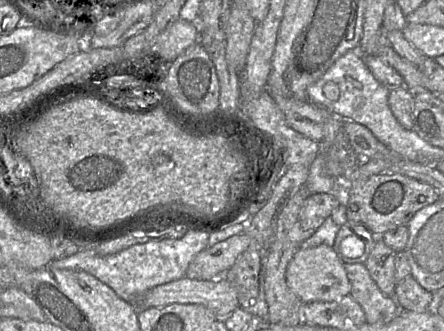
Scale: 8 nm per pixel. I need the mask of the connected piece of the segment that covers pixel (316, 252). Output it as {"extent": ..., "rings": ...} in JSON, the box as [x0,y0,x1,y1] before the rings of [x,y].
{"extent":[286,244,351,303],"rings":[[[325,244],[313,248],[300,248],[287,267],[286,281],[303,303],[336,301],[348,295],[351,290],[345,263],[333,246]]]}

